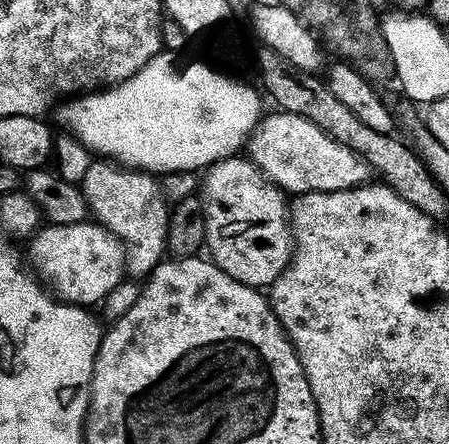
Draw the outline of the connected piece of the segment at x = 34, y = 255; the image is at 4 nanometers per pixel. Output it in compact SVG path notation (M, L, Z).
M86 219L74 225L46 224L33 234L28 245L28 264L32 272L60 300L71 305L96 306L117 284L126 280L124 245L113 232L92 220Z

